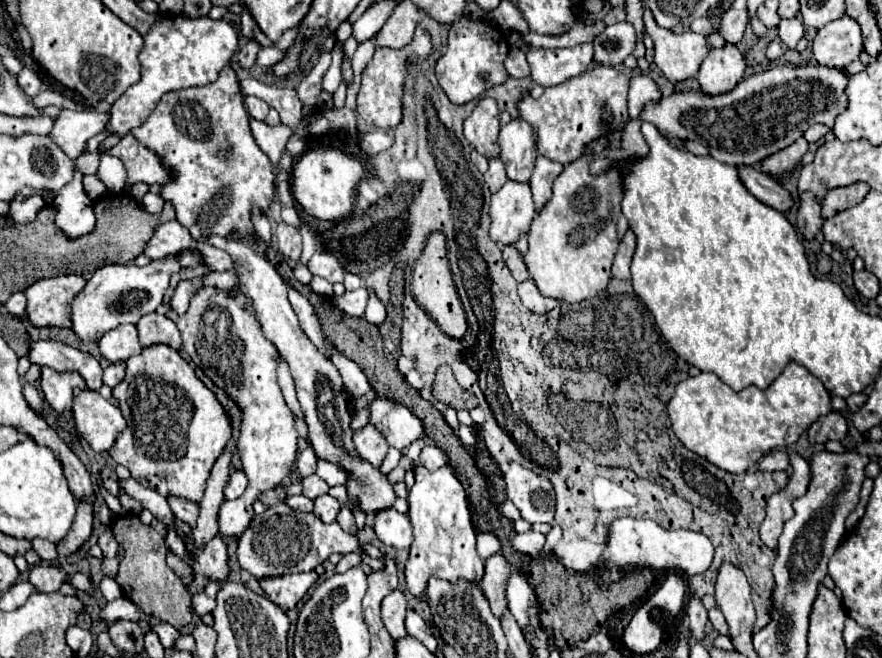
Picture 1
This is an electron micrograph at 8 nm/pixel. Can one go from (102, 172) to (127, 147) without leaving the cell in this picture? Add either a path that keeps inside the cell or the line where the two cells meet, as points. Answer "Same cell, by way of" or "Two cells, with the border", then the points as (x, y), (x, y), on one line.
Two cells, with the border (108, 152), (109, 155), (114, 155), (115, 157), (121, 159), (123, 165), (125, 166), (125, 169), (127, 170), (128, 183), (125, 187), (124, 192)

